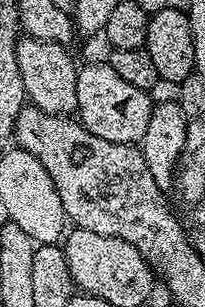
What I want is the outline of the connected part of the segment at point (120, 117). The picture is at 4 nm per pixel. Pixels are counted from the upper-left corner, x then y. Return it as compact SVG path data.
M108 62L102 64L82 64L76 78L76 113L77 119L96 138L104 138L104 142L120 142L137 145L144 138L144 130L148 130L148 122L154 113L151 93L136 90Z

